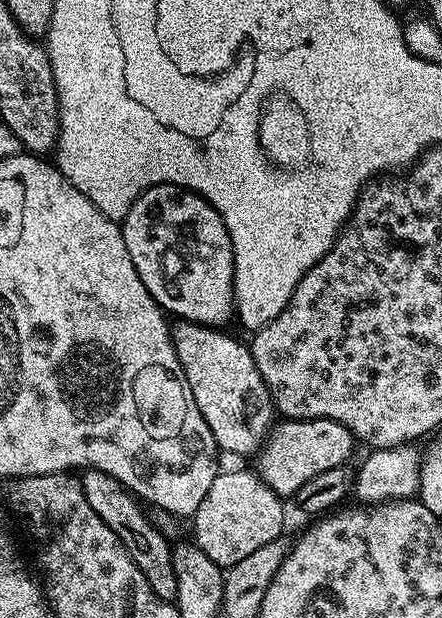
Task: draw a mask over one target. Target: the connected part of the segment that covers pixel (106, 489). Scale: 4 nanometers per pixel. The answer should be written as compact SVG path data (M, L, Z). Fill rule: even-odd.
M87 469L80 476L80 485L86 494L86 502L90 502L91 508L94 509L94 514L98 514L98 518L102 518L102 522L106 522L106 526L110 526L114 534L118 534L130 558L136 563L138 570L142 570L146 582L150 582L150 590L154 590L158 598L175 601L178 581L171 561L173 545L152 525L151 518L143 512L145 509L141 501L128 491L125 484L118 482L118 478L102 470Z

